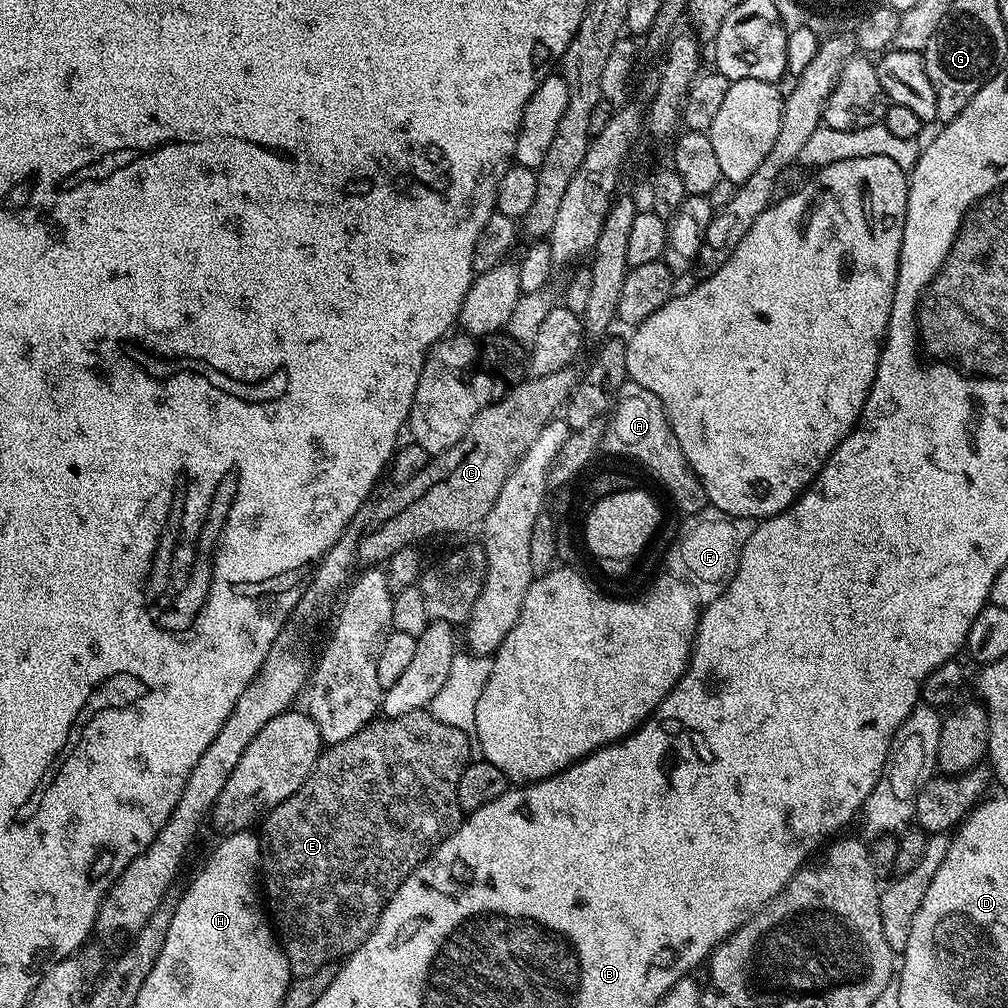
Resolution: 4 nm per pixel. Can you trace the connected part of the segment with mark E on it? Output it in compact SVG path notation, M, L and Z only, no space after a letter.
M421 710L390 716L387 718L373 719L358 734L346 738L337 744L329 744L321 751L316 759L316 765L310 770L306 782L286 798L274 810L270 810L262 821L259 829L260 837L260 863L262 865L262 892L266 897L266 908L274 921L275 931L282 941L284 953L288 956L288 965L293 977L314 974L327 964L335 964L343 961L376 928L378 918L384 907L390 902L390 898L402 886L404 879L422 863L430 853L441 844L459 826L462 813L458 806L458 778L462 778L462 770L470 763L468 756L468 744L470 738L462 734L462 730L454 730L454 726L446 726L438 722L438 718L432 716L431 711Z

